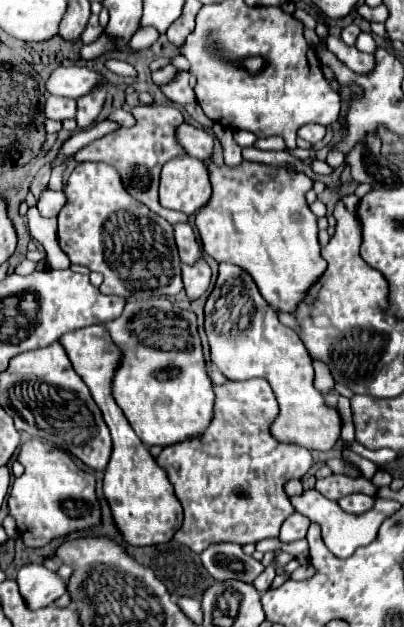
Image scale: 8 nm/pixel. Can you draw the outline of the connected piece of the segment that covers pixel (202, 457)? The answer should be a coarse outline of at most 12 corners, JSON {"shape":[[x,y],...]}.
{"shape":[[264,378],[214,386],[204,438],[156,462],[184,508],[174,540],[276,538],[284,482],[312,466],[278,442]]}

